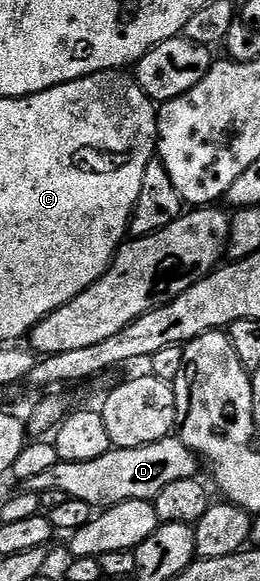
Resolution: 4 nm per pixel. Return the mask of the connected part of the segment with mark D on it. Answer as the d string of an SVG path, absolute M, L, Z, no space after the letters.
M172 436L141 448L128 450L112 450L105 456L97 456L97 460L81 460L80 462L58 462L46 472L33 476L25 486L30 493L41 494L50 490L63 492L67 498L76 498L93 508L106 508L127 502L130 498L154 500L161 488L173 484L173 480L194 478L200 472L200 459L194 452Z

